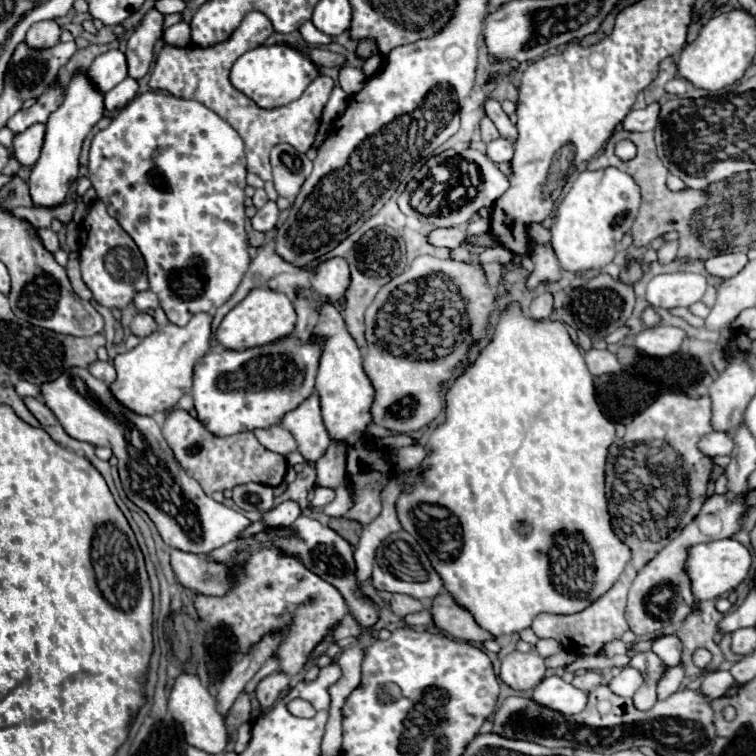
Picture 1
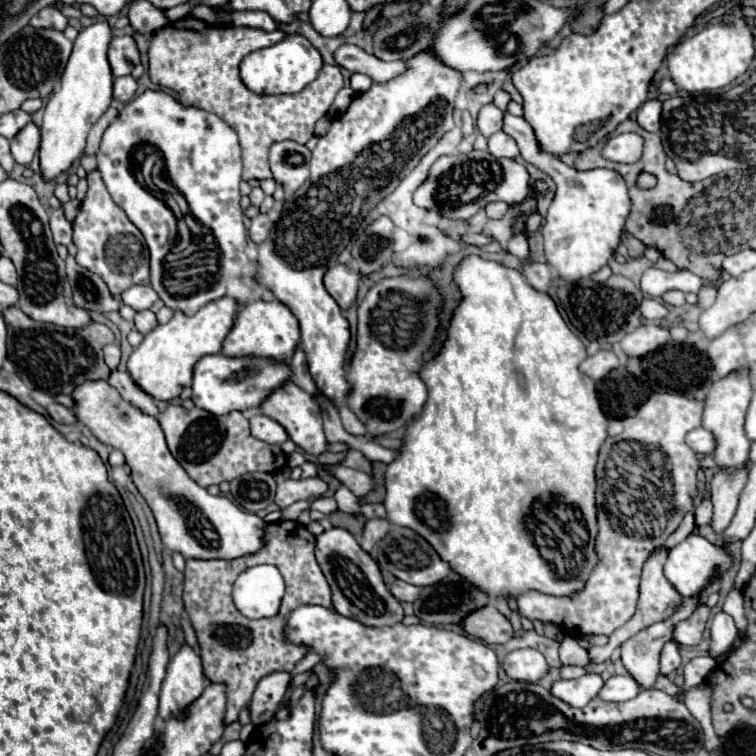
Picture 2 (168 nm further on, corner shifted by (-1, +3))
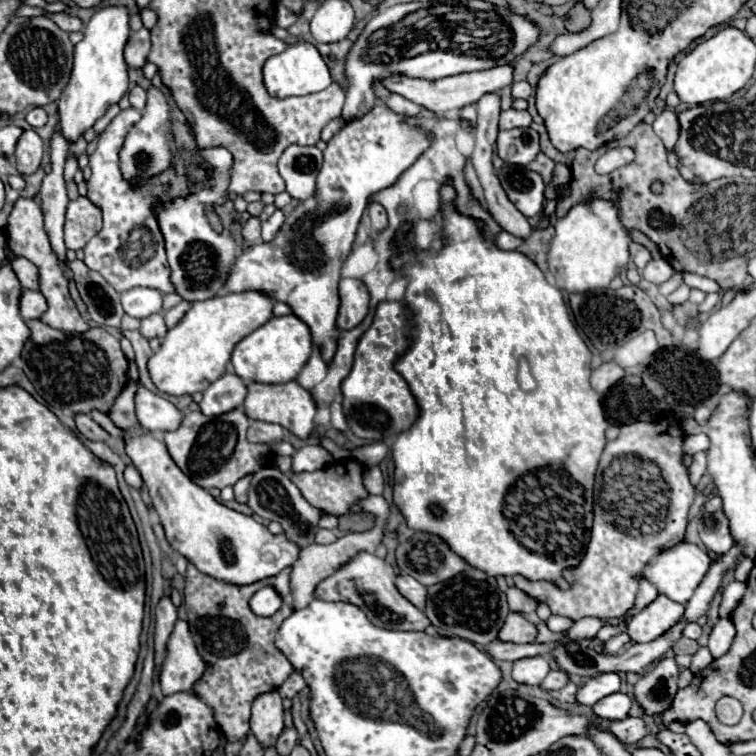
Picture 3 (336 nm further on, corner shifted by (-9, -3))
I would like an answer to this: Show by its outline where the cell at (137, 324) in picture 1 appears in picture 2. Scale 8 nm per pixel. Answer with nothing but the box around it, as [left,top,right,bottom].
[135,311,157,335]

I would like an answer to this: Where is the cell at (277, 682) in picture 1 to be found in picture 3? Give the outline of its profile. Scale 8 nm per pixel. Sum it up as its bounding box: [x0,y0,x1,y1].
[251,691,283,747]

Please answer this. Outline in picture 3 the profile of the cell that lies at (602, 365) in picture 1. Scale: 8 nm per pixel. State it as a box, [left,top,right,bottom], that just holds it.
[591,361,625,393]

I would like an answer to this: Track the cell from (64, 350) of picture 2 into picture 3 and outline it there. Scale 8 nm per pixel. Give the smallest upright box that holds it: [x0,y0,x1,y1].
[23,319,127,413]

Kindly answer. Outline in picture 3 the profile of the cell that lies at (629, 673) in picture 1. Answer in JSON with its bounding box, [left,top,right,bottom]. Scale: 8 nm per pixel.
[593,693,633,719]

